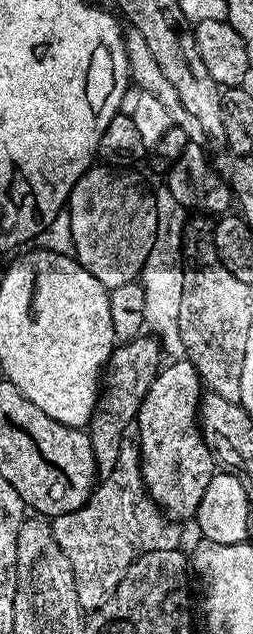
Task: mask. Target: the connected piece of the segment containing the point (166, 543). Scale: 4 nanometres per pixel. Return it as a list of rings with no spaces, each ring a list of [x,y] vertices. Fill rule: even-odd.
[[[135,424],[125,426],[125,438],[121,438],[121,455],[113,474],[102,477],[81,510],[73,510],[50,521],[57,546],[65,550],[69,566],[73,566],[73,578],[77,582],[77,598],[84,613],[101,611],[105,602],[113,598],[121,578],[145,554],[155,550],[179,548],[179,528],[168,518],[163,509],[149,502],[147,487],[143,485],[143,465],[139,458],[139,429]]]

